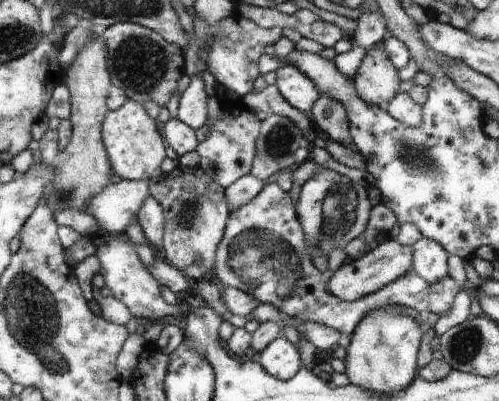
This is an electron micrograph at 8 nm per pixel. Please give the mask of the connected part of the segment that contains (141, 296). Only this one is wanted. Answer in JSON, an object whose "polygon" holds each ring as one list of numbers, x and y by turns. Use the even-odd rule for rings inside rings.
{"polygon":[[111,234,110,238,106,246,98,248,97,256,102,263,100,274,105,278,106,285,113,293,113,297,127,305,132,316,137,320,144,318,147,319,147,322,155,323,163,316,180,316,181,314,184,316,184,306,177,304,169,306,161,298,159,282,155,280,151,272,147,272,147,267,141,264,141,260,137,258,136,247,127,234]]}

